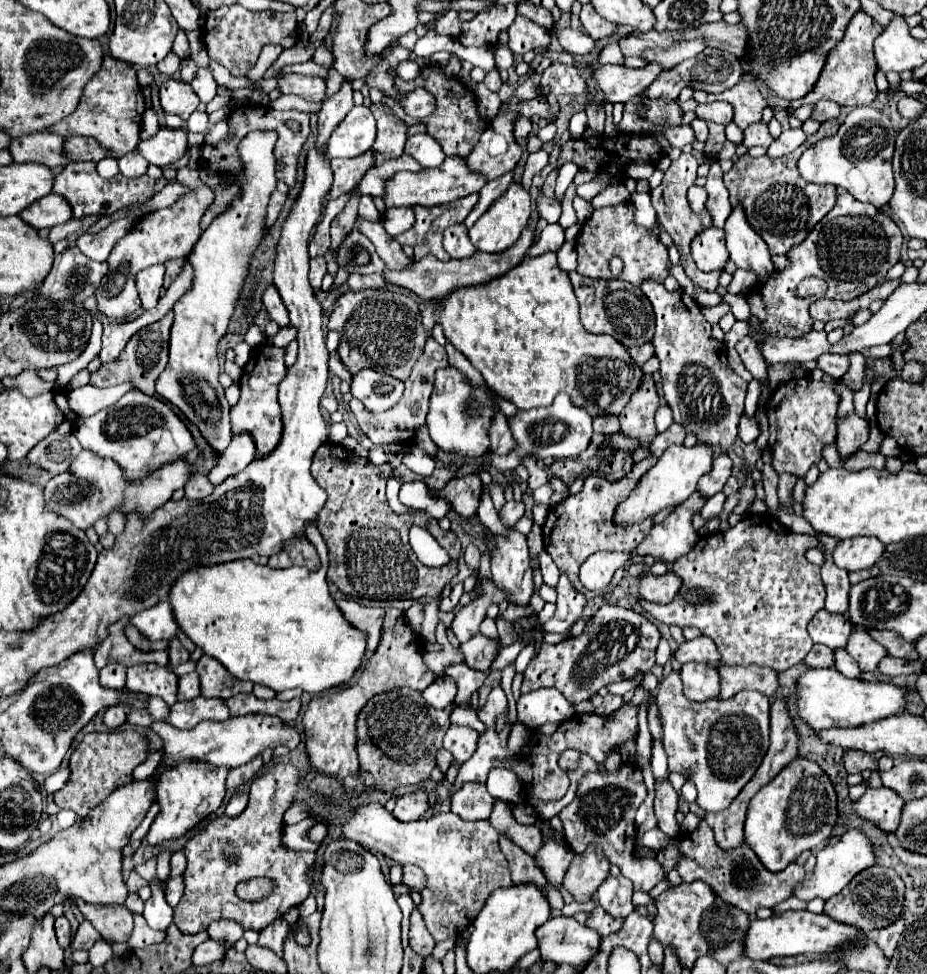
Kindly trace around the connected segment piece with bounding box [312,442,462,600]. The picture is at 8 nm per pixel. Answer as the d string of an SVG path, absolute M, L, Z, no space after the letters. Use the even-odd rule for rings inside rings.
M326 442L314 454L312 476L328 494L326 506L320 510L316 524L328 544L328 580L334 582L340 592L370 600L418 600L422 596L434 598L440 596L444 586L458 574L458 558L462 550L454 532L444 532L438 526L438 520L430 518L428 514L402 516L390 510L386 500L390 464L374 466L356 452L346 452L340 448L340 444ZM412 524L428 528L440 544L454 544L448 566L428 568L416 558L408 544L408 528Z

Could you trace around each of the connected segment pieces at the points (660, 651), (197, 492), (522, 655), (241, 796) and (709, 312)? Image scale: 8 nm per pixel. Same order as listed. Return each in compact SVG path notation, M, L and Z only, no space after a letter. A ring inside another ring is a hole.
M661 638L655 653L655 662L658 665L665 665L671 658L671 649L669 642L665 638Z
M194 472L188 480L188 484L184 486L184 492L186 492L186 498L190 500L200 500L200 498L206 498L210 492L214 490L212 482L208 480L208 476L200 474L200 472Z
M535 641L530 642L517 656L514 666L515 671L524 672L529 662L532 660L535 651Z
M238 792L238 794L232 796L232 800L228 802L224 812L226 812L226 816L238 816L238 814L244 812L246 804L248 804L248 794L246 792Z
M720 302L718 306L710 306L710 308L702 308L702 314L712 322L716 324L726 312L730 312L730 304L728 302Z

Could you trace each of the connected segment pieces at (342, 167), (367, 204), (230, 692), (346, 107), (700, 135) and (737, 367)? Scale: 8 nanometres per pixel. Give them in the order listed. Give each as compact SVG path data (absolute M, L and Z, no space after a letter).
M366 152L358 158L332 158L332 172L334 172L334 182L330 188L330 200L338 198L342 194L348 194L364 176L364 172L368 168L374 166L374 158L372 152Z
M366 194L360 198L360 210L358 210L360 218L366 218L368 222L376 222L378 220L378 210L374 206L374 196Z
M202 656L198 660L196 672L200 674L200 688L204 698L230 698L240 692L252 692L250 682L234 678L216 658Z
M344 80L344 84L340 86L340 90L324 100L322 110L318 114L318 146L324 146L332 134L332 130L344 120L344 116L354 108L354 100L352 100L352 82Z
M694 118L690 126L694 128L696 140L702 140L702 142L706 142L706 138L708 138L708 122L706 122L706 120L702 120L702 118Z
M732 348L732 350L728 350L728 366L730 366L730 370L732 372L736 372L740 378L744 378L746 382L750 382L752 380L752 374L746 370L746 366L742 364L742 360L740 360L740 354Z

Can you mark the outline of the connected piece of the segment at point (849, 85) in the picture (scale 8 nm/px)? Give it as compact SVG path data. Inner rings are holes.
M858 10L852 16L852 22L846 26L846 34L842 42L838 42L838 46L830 50L826 58L826 66L822 68L822 74L814 84L814 90L810 90L810 94L800 100L792 100L788 106L788 114L792 116L796 108L804 104L816 104L820 100L832 100L832 102L838 102L840 106L850 106L850 108L870 106L878 96L878 90L874 84L874 76L878 72L878 66L874 62L874 38L878 38L882 30L884 28L878 22L874 22L874 18L870 18L864 10Z

